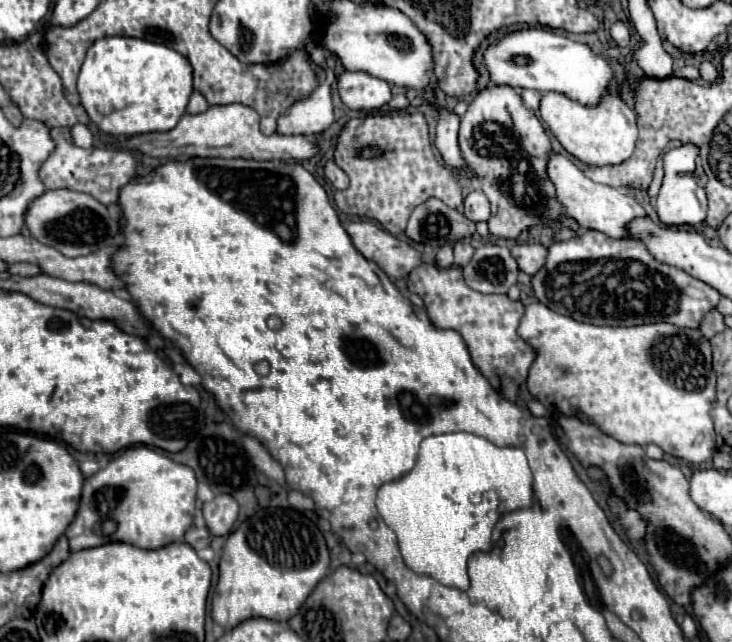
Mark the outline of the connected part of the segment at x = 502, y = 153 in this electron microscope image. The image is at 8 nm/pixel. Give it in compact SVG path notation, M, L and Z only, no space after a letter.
M491 85L475 93L467 113L461 117L459 147L491 203L491 219L487 221L491 235L515 239L533 225L553 227L559 221L563 207L555 201L555 187L545 171L551 141L537 115L523 105L513 87Z

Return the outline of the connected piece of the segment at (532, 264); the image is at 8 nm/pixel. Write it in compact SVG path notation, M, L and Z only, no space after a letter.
M523 243L523 245L515 245L511 249L511 255L515 257L521 271L525 271L527 275L535 275L543 267L547 249L537 243Z

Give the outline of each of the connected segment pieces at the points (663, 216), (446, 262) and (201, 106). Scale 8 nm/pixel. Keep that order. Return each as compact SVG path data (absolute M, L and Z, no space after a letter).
M683 143L677 149L671 149L663 155L663 185L657 195L655 211L665 225L699 225L705 221L707 215L707 197L703 187L697 183L697 179L691 175L695 171L695 159L699 155L699 147L693 143Z
M443 245L437 251L437 265L439 267L451 267L453 265L453 247L451 245Z
M193 91L191 99L189 99L189 105L187 105L187 113L203 113L205 109L209 107L209 103L205 101L205 97L199 93L199 91Z

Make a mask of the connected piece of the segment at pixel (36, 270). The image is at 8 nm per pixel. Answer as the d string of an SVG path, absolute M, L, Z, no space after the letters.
M15 263L9 267L9 273L21 275L21 277L33 277L33 275L41 275L41 267L33 263Z

